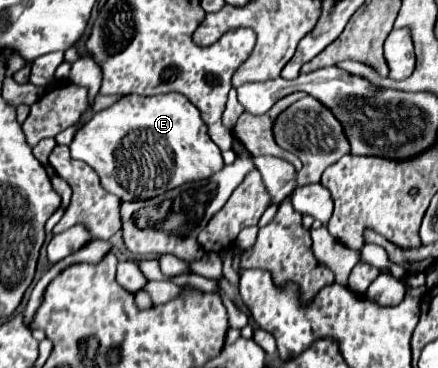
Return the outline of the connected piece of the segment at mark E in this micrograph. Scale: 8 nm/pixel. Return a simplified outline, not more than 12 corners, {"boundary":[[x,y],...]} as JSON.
{"boundary":[[127,94],[71,156],[121,200],[221,172],[197,106]]}

